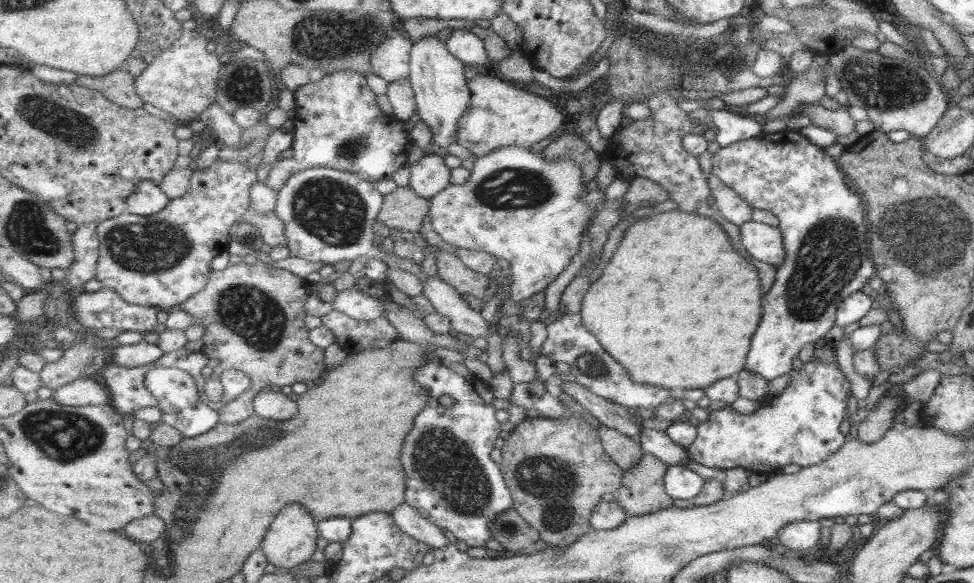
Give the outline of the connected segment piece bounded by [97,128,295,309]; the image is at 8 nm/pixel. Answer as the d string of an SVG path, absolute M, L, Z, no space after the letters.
M281 128L275 129L274 133L272 133L271 139L269 140L268 144L266 145L267 146L266 151L264 151L261 154L261 156L262 156L261 164L249 165L247 163L247 161L230 162L230 161L227 161L227 160L220 158L210 168L206 168L206 169L200 168L199 170L196 170L194 173L194 176L193 176L193 179L191 182L191 187L190 187L190 190L188 191L188 194L185 194L184 196L181 196L180 198L177 198L177 199L171 199L171 204L167 206L166 210L163 210L162 212L159 212L158 214L153 214L152 216L144 216L144 215L126 212L124 214L121 214L119 217L111 218L110 220L102 222L101 225L99 226L99 235L100 235L102 244L101 244L100 268L98 268L99 275L97 276L97 280L101 281L103 283L104 287L107 286L108 288L113 288L114 290L119 291L119 293L121 295L123 295L123 297L125 299L127 299L128 302L140 304L142 306L154 306L154 307L166 308L166 309L178 308L178 306L183 305L184 302L186 302L187 300L190 300L190 298L195 297L196 294L198 294L199 292L202 292L208 286L208 284L210 284L210 281L212 280L213 271L214 271L212 269L212 260L214 260L214 258L216 258L216 256L220 256L220 254L222 254L222 252L228 251L228 248L230 248L230 230L232 230L232 226L234 226L234 224L236 224L236 222L238 222L238 220L243 218L243 216L251 208L253 208L252 189L253 189L253 186L259 181L259 167L260 167L260 165L262 165L262 163L264 163L264 162L272 162L274 164L277 163L278 161L280 161L282 159L282 154L284 154L284 152L286 152L286 150L293 150L294 144L295 144L295 134L290 134L290 132L286 132L286 130L283 130Z

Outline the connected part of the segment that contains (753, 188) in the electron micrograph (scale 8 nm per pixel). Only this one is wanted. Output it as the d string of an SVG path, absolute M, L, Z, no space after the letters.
M786 128L772 134L762 132L760 135L755 136L754 139L736 142L735 144L730 144L728 147L720 147L711 159L713 164L711 173L714 176L717 176L726 186L735 190L736 194L741 195L754 209L769 210L772 214L775 214L779 220L777 227L780 229L782 235L786 258L784 258L781 265L774 266L776 269L774 284L768 289L768 292L763 293L762 304L764 304L764 312L760 322L761 325L752 341L750 353L747 355L747 365L744 366L746 372L763 376L770 382L773 378L778 378L780 375L790 373L790 370L793 368L792 361L794 357L798 356L805 346L825 338L826 333L835 325L835 314L840 303L851 294L861 290L864 284L868 283L872 276L875 276L875 264L870 259L872 253L868 250L868 246L858 246L858 242L864 244L864 242L862 242L864 238L860 238L860 236L864 236L864 232L866 232L866 226L864 226L864 210L862 210L863 200L850 186L848 178L838 167L836 159L830 157L828 153L826 153L826 149L811 144L798 130L795 131Z

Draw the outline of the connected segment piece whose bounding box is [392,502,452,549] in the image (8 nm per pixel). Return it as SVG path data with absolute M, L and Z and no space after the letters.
M406 502L392 513L396 522L414 538L431 544L435 549L446 548L450 543L444 528L438 526L421 509Z

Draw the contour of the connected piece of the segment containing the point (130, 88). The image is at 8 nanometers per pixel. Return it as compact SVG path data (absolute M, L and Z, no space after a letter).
M120 68L101 77L79 75L78 83L91 89L103 91L108 98L122 106L137 109L146 104L137 89L137 77L128 69Z

